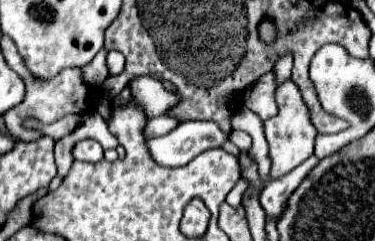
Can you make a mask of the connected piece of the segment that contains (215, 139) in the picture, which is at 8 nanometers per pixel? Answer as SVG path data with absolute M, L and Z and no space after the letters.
M189 120L165 136L147 140L153 160L161 166L183 166L209 148L221 148L227 134L213 120Z

